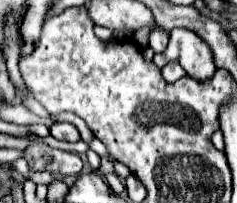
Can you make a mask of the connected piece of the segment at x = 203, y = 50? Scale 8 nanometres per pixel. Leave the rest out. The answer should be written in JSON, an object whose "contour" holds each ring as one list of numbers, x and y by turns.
{"contour":[[188,28,172,30,166,54,170,60,178,60,186,74,198,82,206,82,216,72,210,48]]}

